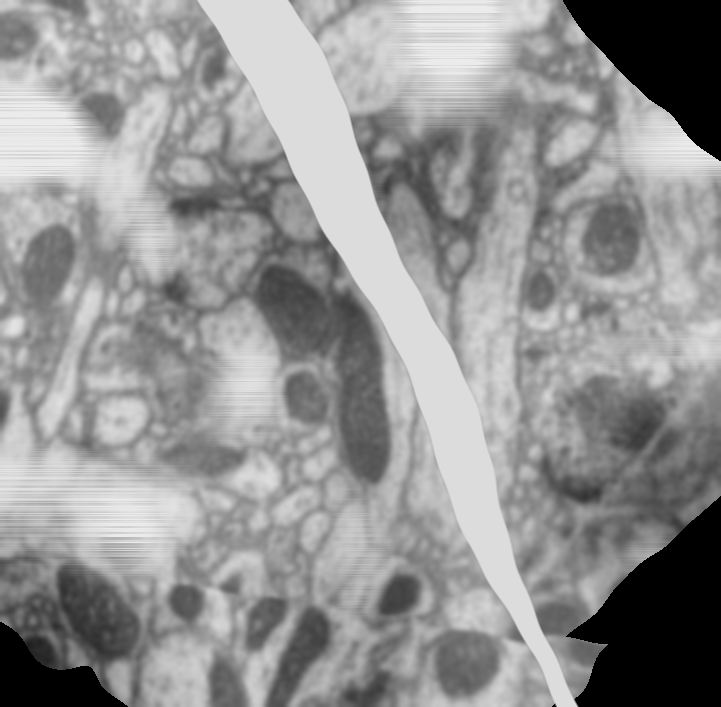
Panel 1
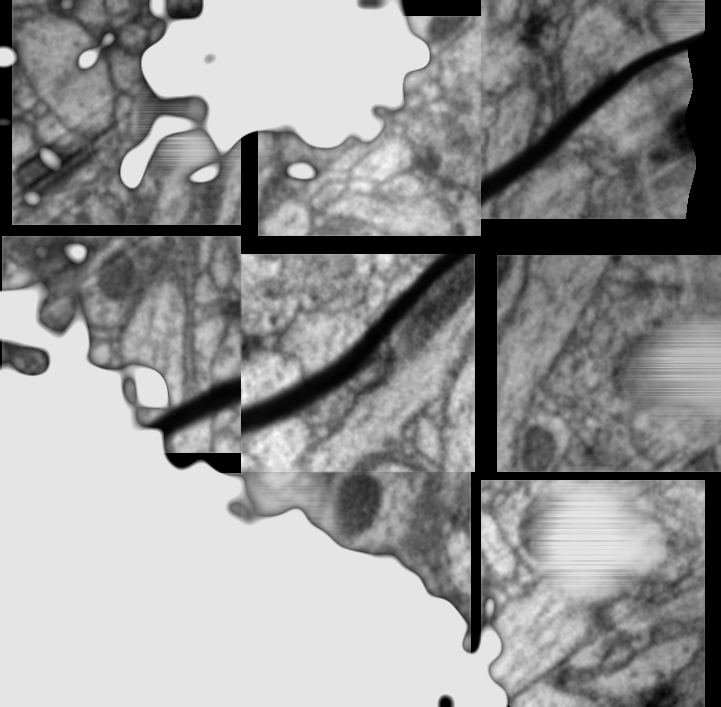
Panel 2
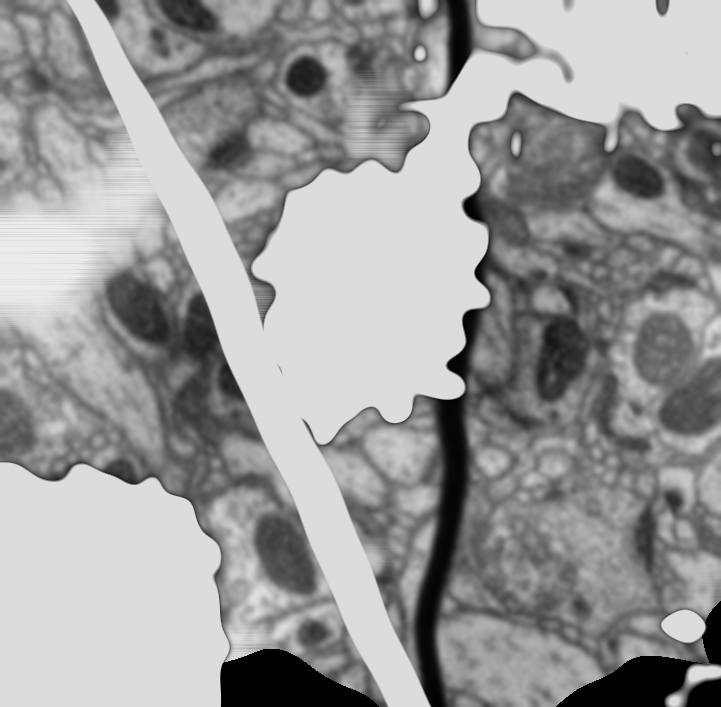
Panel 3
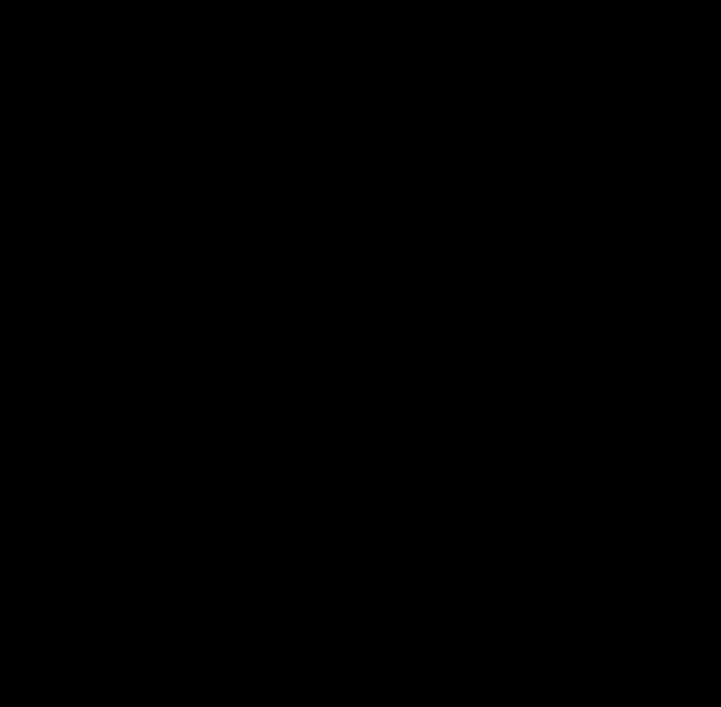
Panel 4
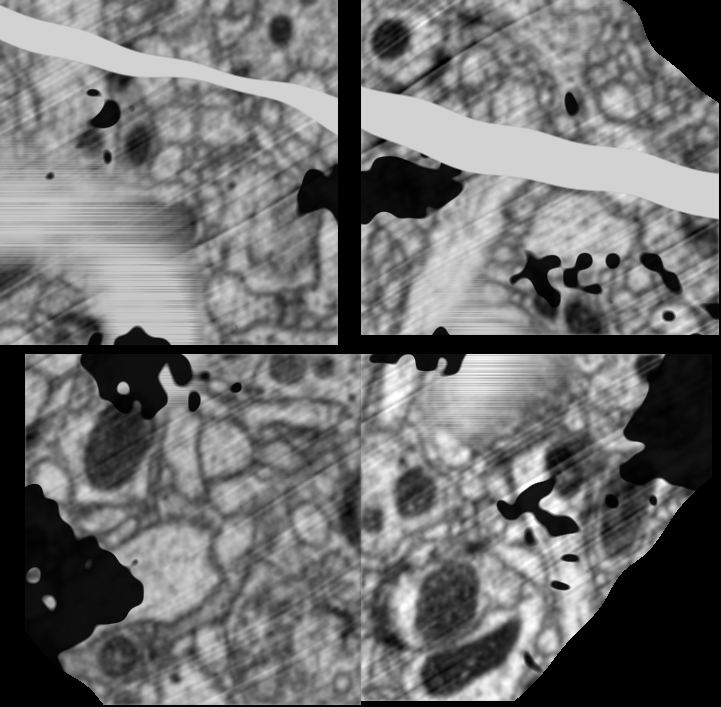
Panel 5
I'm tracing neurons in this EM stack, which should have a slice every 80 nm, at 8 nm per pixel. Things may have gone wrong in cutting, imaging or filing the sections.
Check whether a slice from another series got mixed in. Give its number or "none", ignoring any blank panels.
none

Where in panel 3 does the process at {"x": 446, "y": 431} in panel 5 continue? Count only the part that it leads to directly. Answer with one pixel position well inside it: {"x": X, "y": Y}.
{"x": 548, "y": 300}

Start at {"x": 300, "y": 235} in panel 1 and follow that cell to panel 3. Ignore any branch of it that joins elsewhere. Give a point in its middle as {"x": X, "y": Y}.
{"x": 406, "y": 455}

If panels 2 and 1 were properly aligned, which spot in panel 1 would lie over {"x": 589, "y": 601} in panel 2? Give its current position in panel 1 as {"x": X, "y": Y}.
{"x": 681, "y": 189}

